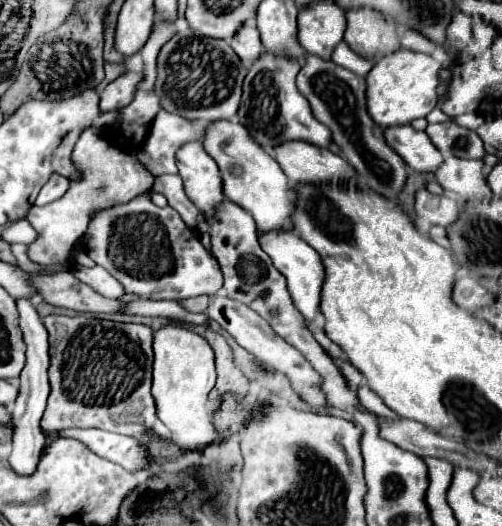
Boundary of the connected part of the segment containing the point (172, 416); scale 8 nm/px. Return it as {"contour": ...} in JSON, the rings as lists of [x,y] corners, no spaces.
{"contour":[[[165,324],[157,332],[153,332],[153,398],[157,404],[157,416],[159,420],[171,430],[171,442],[173,446],[181,450],[203,450],[205,446],[219,440],[219,432],[213,424],[213,414],[207,408],[207,396],[215,384],[215,362],[213,362],[213,350],[207,344],[203,336],[193,332],[191,328],[183,324]]]}

